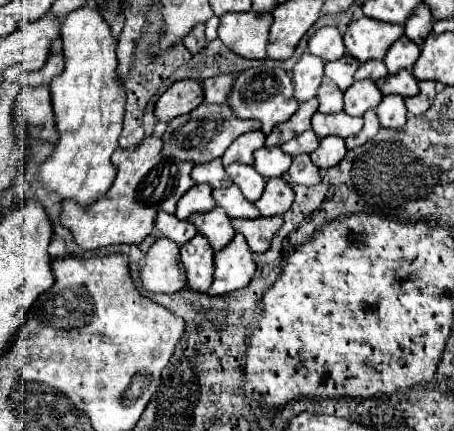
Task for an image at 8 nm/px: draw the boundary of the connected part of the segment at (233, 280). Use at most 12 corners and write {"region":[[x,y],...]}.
{"region":[[245,237],[215,253],[215,279],[207,293],[249,285],[257,265]]}

